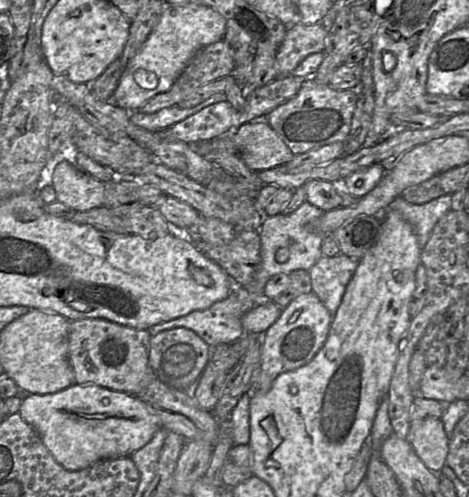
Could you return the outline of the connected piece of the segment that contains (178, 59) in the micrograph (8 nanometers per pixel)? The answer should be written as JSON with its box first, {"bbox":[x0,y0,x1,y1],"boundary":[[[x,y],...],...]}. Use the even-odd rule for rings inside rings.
{"bbox":[111,5,226,112],"boundary":[[[166,5],[148,39],[124,69],[111,102],[129,112],[137,111],[156,94],[168,91],[203,47],[224,38],[226,20],[214,9],[195,5]]]}

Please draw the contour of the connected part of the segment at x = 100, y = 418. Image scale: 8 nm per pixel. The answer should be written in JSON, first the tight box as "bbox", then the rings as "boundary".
{"bbox":[17,382,163,471],"boundary":[[[76,382],[56,393],[27,395],[17,413],[35,430],[54,459],[70,471],[99,460],[130,456],[163,428],[159,416],[137,396]]]}

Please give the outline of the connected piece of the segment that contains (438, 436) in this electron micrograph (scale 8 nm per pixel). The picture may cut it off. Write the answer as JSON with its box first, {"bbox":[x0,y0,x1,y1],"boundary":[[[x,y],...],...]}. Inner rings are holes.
{"bbox":[407,419,449,473],"boundary":[[[410,419],[407,440],[425,466],[432,472],[440,473],[442,467],[446,465],[449,441],[442,419]]]}

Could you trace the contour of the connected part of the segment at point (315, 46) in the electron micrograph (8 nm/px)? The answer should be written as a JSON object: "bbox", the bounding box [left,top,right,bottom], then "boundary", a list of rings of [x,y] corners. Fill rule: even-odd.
{"bbox":[276,23,327,77],"boundary":[[[319,23],[288,26],[276,55],[278,77],[292,75],[299,63],[310,54],[323,53],[327,34],[326,28]]]}

